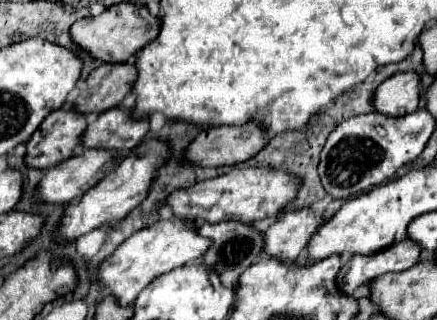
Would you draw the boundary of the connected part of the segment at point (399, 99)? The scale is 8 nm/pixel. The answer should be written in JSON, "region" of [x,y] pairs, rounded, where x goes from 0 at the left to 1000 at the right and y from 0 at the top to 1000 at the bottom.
{"region":[[[906,225],[879,250],[856,294],[856,338],[888,363],[924,363],[957,338],[961,238],[952,225]]]}

